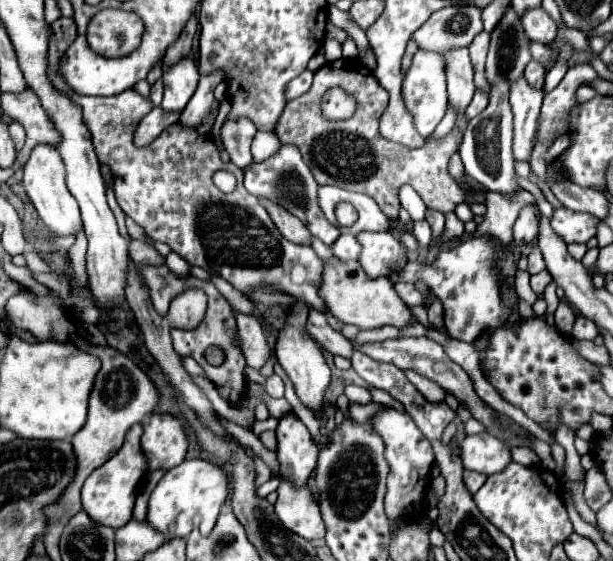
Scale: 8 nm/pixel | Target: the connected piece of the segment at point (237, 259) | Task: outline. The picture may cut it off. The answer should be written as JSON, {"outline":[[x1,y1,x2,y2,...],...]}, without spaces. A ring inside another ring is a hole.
{"outline":[[58,18,50,28,48,78,58,92,66,94,72,104,82,110,82,120,92,134,98,160,110,164,120,208,142,226,152,240,168,244,190,264,222,276,236,290,250,290,250,286,274,282,274,286,282,286,282,290,294,298,324,312,322,300,318,300,322,260,310,246,286,242,286,238,278,234,260,200,246,194,242,170,232,162,222,162,218,148,210,138,204,136,204,146,194,146,198,134,182,130,178,122,166,128,150,146,136,148,132,144,134,128,152,110,152,102,144,100,136,90,126,90,108,98,74,94,62,78,58,78,58,58,74,42,76,24,72,18],[216,170,228,170,236,176,238,184,234,192,222,194,212,184,212,174]]}

